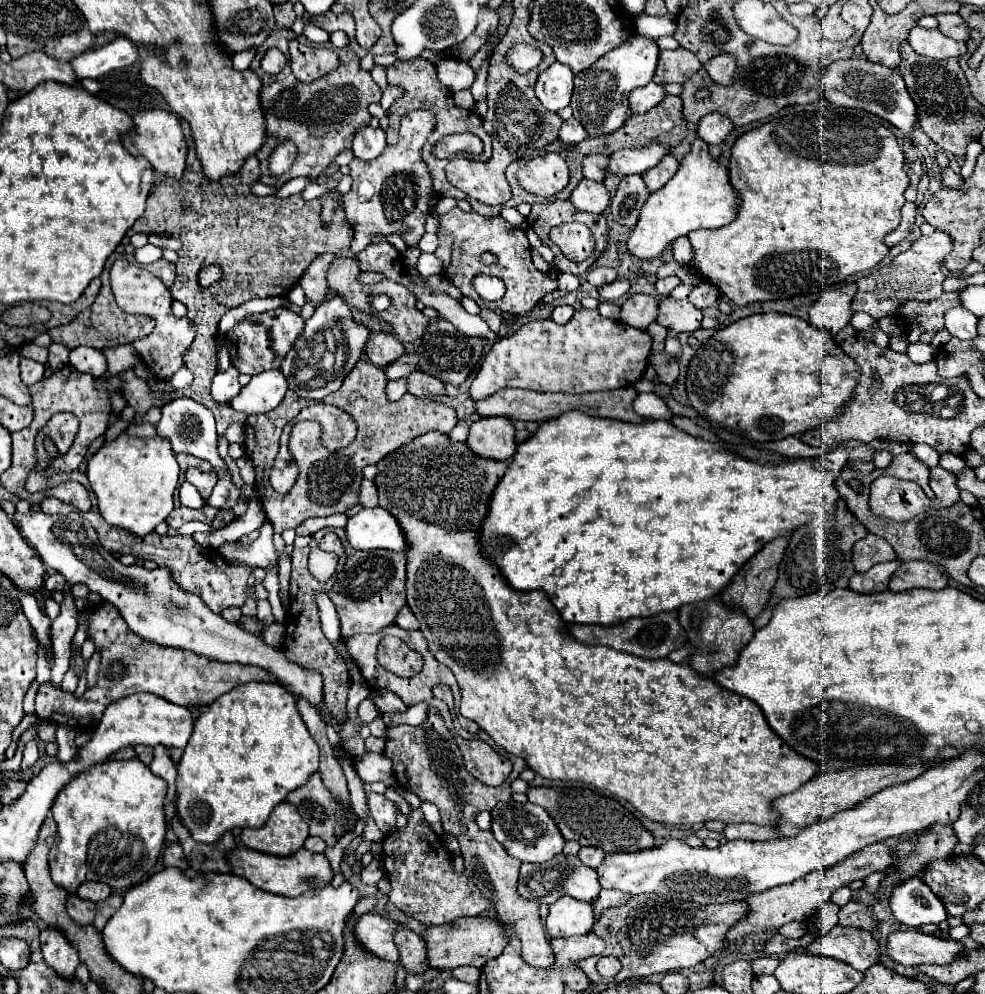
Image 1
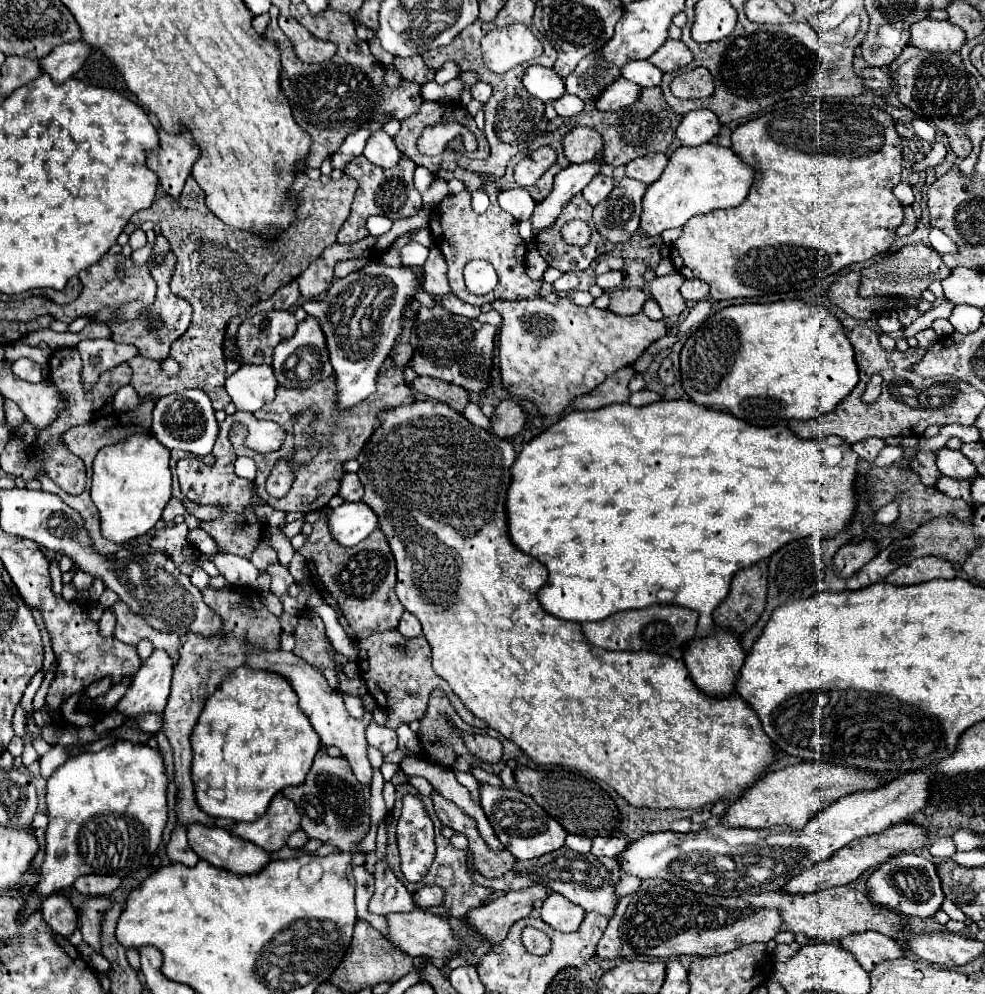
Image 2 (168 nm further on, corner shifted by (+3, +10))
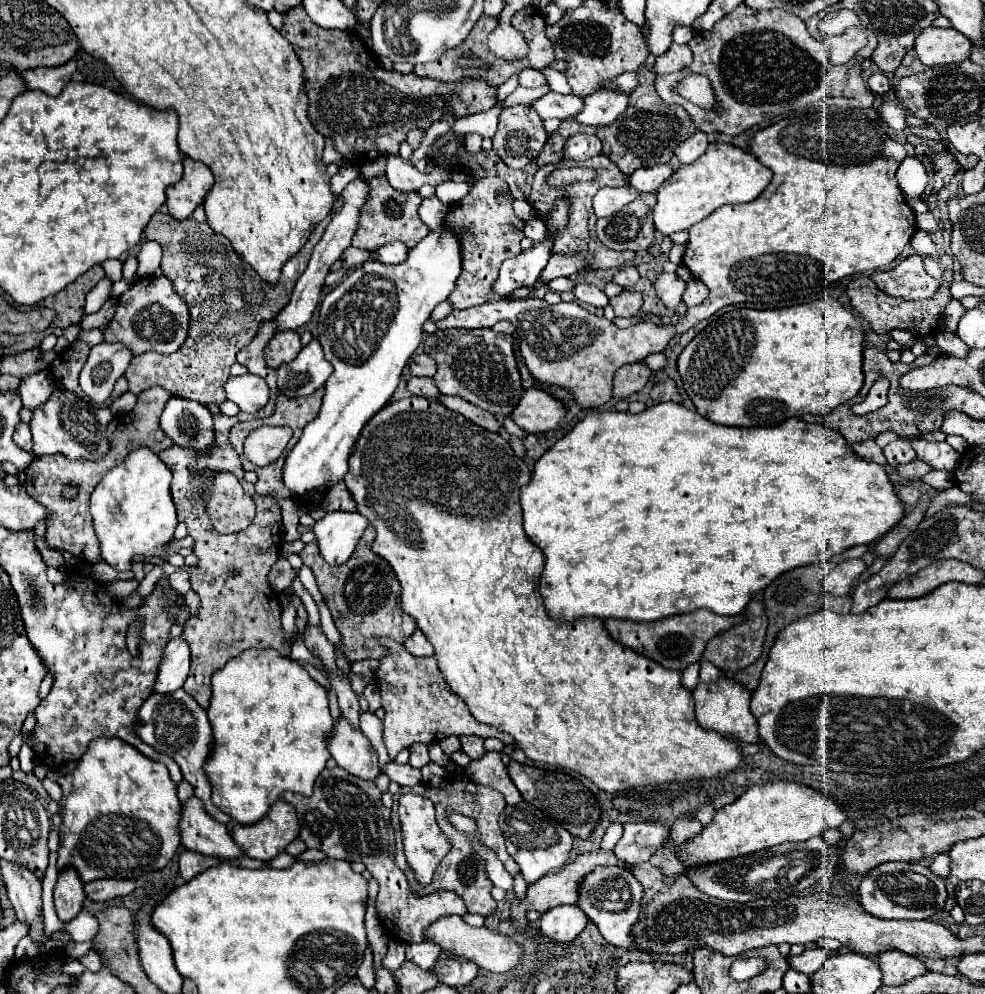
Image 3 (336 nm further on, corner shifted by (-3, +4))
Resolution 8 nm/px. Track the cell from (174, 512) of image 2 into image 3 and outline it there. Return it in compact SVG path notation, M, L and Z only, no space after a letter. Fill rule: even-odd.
M270 319L268 323L260 325L260 331L256 333L256 339L252 339L252 343L248 347L244 347L242 351L238 351L238 363L242 363L248 373L260 375L266 379L266 383L270 388L271 394L268 405L258 411L255 415L236 415L236 417L226 417L226 415L216 415L214 417L214 431L216 431L216 447L212 449L210 455L198 457L192 451L180 449L180 447L170 447L166 451L160 453L160 459L170 467L174 479L172 479L172 499L178 511L178 521L184 521L188 525L188 535L196 541L194 543L194 553L198 555L198 571L190 571L190 583L192 589L200 595L200 609L190 617L190 621L184 627L182 637L186 639L188 647L190 647L190 655L192 655L192 663L190 663L190 685L184 683L184 691L188 695L192 695L196 699L196 703L202 709L208 709L208 701L210 701L210 679L214 675L214 671L222 669L232 657L240 655L246 649L276 649L282 657L288 657L288 649L284 647L282 641L282 627L280 627L280 603L272 591L272 587L268 585L268 571L270 567L276 563L278 555L280 555L280 545L282 545L282 537L280 537L280 527L282 527L282 517L280 517L280 505L272 499L272 497L262 497L256 495L254 487L250 483L246 483L242 479L242 465L240 465L240 457L236 451L232 451L230 441L228 441L228 433L232 429L232 425L236 425L238 421L246 421L258 418L267 418L273 411L278 395L277 375L274 369L270 369L264 361L264 347L268 343L268 339L272 339L272 335L276 333L276 321ZM212 469L220 469L220 471L232 471L244 485L244 489L252 495L254 503L256 503L256 517L250 523L248 529L234 533L234 535L220 535L214 531L208 515L204 513L202 507L202 499L198 495L200 487L194 487L194 471L212 471ZM236 567L240 569L240 577L228 577L228 571Z

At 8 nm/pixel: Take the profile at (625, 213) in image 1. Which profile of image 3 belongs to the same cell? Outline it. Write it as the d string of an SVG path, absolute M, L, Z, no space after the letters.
M640 193L616 215L596 221L598 239L616 251L644 251L654 241L654 223L650 219L656 205L654 193Z

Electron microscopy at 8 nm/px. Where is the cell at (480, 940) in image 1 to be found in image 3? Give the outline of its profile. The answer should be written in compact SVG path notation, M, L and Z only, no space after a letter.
M598 849L598 851L590 851L590 853L580 855L574 863L566 865L566 869L562 869L562 871L558 871L558 873L548 873L548 875L544 875L540 881L536 881L534 885L530 885L526 897L524 897L522 901L518 901L518 905L512 905L512 907L510 907L510 921L514 923L514 927L516 927L518 931L526 929L526 927L528 927L526 913L532 911L532 909L538 909L540 913L546 913L548 909L558 907L558 905L564 905L564 903L576 903L576 897L578 897L578 885L580 885L582 877L584 877L588 871L592 871L596 865L618 865L618 859L614 857L612 851L602 851L602 849Z

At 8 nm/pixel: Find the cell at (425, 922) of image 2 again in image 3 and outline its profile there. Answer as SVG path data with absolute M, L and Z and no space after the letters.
M450 915L448 919L436 919L436 923L432 923L432 927L428 927L426 931L426 941L440 945L442 951L452 957L472 961L478 967L494 971L494 973L504 973L516 967L522 959L522 949L514 941L510 941L506 935L490 931L488 927L470 927L458 915Z

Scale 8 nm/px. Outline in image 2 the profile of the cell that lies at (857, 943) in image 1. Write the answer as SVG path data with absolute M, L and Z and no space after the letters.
M866 931L860 935L850 935L840 941L844 949L856 955L856 961L870 973L878 963L888 959L904 957L904 949L892 939L876 931Z

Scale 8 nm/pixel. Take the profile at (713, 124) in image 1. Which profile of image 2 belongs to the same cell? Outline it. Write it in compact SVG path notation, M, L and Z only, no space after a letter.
M700 109L684 115L682 123L676 129L676 137L680 139L682 145L694 147L694 145L708 143L714 135L718 135L718 131L720 131L720 125L714 113L710 113L708 109Z

